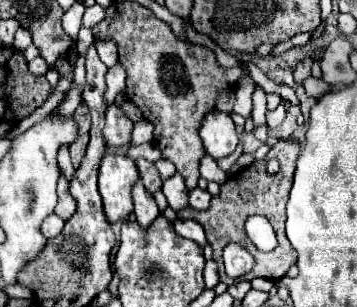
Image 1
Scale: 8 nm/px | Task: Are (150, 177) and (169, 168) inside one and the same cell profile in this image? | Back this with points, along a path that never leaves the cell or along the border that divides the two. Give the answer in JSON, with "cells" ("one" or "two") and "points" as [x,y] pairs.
{"cells":"two","points":[[154,164],[157,170],[159,171],[161,180],[163,182]]}

